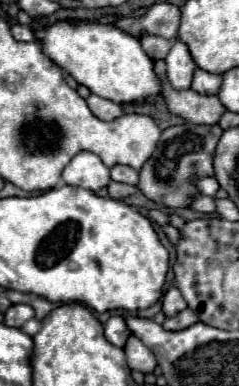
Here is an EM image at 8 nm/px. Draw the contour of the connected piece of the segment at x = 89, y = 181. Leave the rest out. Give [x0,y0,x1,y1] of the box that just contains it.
[63,151,111,193]

